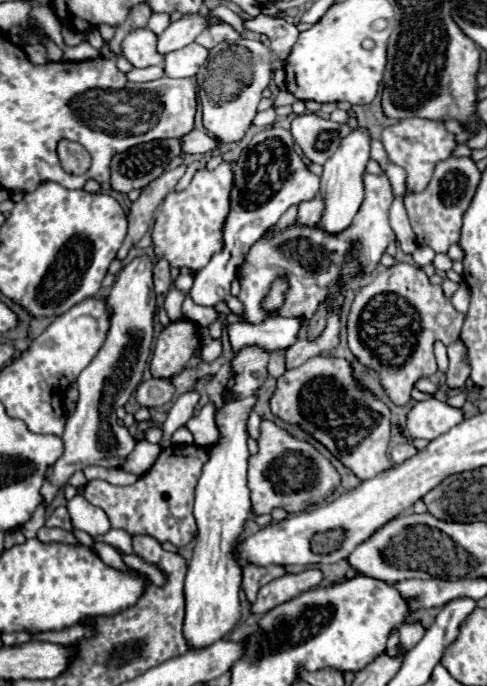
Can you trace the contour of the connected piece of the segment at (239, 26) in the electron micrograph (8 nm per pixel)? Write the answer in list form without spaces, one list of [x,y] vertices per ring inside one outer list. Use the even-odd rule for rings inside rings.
[[[218,6],[214,12],[212,12],[212,16],[218,16],[220,20],[224,20],[226,24],[232,26],[239,34],[243,31],[243,24],[241,18],[232,11],[232,8],[228,8],[228,6]]]

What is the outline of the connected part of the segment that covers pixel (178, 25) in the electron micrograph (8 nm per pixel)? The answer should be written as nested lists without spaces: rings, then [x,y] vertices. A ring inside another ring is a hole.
[[[204,12],[184,14],[180,20],[172,22],[160,36],[158,36],[158,52],[168,54],[172,50],[180,50],[196,40],[196,36],[206,30],[210,24],[210,16]]]

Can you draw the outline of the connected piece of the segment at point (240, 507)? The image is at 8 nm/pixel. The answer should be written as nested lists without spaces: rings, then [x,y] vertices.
[[[256,346],[244,348],[240,354],[232,358],[232,374],[236,378],[234,390],[238,392],[238,400],[232,400],[228,396],[226,404],[218,410],[216,422],[220,428],[220,438],[216,444],[210,446],[210,460],[204,464],[202,476],[196,486],[194,518],[198,522],[198,536],[184,582],[184,638],[188,642],[188,648],[204,648],[224,638],[226,634],[230,634],[230,630],[242,616],[242,566],[234,556],[234,546],[244,528],[244,522],[250,518],[250,490],[246,486],[246,468],[250,452],[246,446],[246,420],[248,412],[256,402],[254,390],[260,388],[268,378],[266,364],[268,352]]]

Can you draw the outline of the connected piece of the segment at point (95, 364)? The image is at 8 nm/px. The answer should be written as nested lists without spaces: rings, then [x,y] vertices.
[[[146,256],[134,258],[124,270],[120,270],[106,298],[106,306],[112,310],[110,328],[104,346],[78,376],[80,398],[74,414],[66,422],[66,430],[62,436],[64,456],[60,456],[54,462],[50,474],[44,478],[44,484],[40,488],[44,506],[52,504],[58,490],[68,484],[70,476],[76,470],[84,470],[90,464],[118,468],[122,460],[134,450],[136,444],[128,428],[118,424],[114,410],[118,406],[124,406],[128,398],[136,392],[150,358],[150,346],[154,338],[154,316],[156,316],[156,294],[152,284],[150,258]]]

